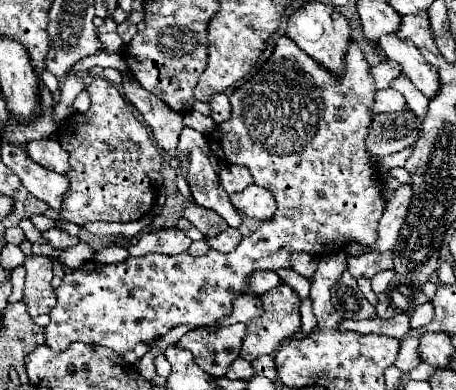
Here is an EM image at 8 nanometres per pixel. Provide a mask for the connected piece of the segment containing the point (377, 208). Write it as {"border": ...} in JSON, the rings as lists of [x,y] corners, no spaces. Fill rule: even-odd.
{"border":[[[281,36],[273,46],[271,58],[263,62],[255,76],[231,92],[231,118],[217,124],[215,130],[207,134],[207,142],[221,162],[247,166],[255,184],[267,188],[275,196],[277,216],[259,226],[251,236],[243,238],[239,248],[229,254],[209,250],[203,256],[181,252],[177,256],[129,256],[119,264],[101,264],[95,260],[85,262],[73,274],[67,274],[63,284],[55,290],[57,306],[49,312],[51,322],[45,326],[45,344],[53,352],[63,352],[73,342],[85,342],[107,346],[117,354],[135,350],[139,342],[153,346],[175,326],[213,326],[213,322],[227,318],[233,310],[233,300],[247,292],[253,272],[293,268],[291,254],[295,252],[323,256],[339,252],[349,240],[373,246],[379,236],[377,226],[385,210],[385,200],[377,186],[379,178],[373,158],[365,148],[369,126],[375,116],[373,98],[377,92],[369,70],[371,66],[355,40],[349,40],[345,74],[339,76],[325,70],[319,62],[313,62],[313,58],[307,56],[289,36]]]}

